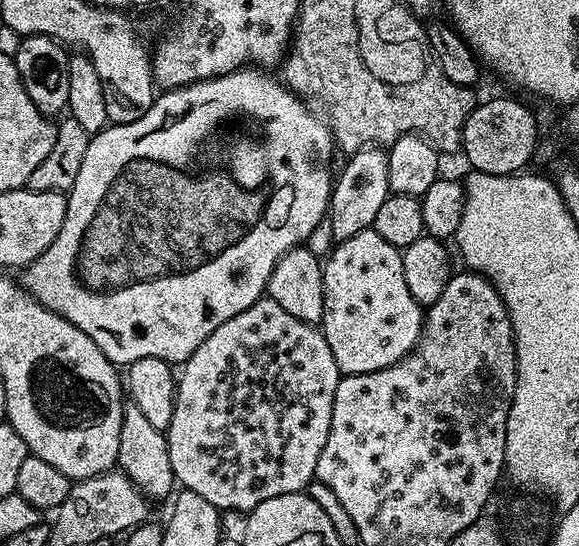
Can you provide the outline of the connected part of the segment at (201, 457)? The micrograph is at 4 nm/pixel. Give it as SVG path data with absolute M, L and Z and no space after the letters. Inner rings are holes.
M258 298L253 305L245 308L245 312L237 312L233 320L225 320L221 328L209 332L209 336L205 336L203 343L188 356L178 371L173 420L169 420L169 428L165 432L169 444L169 464L173 464L176 483L184 490L197 492L197 496L209 500L209 504L213 504L221 512L250 512L257 508L257 504L273 500L273 496L306 491L315 478L317 456L321 456L321 448L325 448L325 440L329 440L329 424L333 420L333 396L337 392L340 377L337 360L333 360L333 352L329 352L329 344L318 325L297 320L297 316L289 316L289 312L285 312L285 308L281 308L281 304L271 298Z

